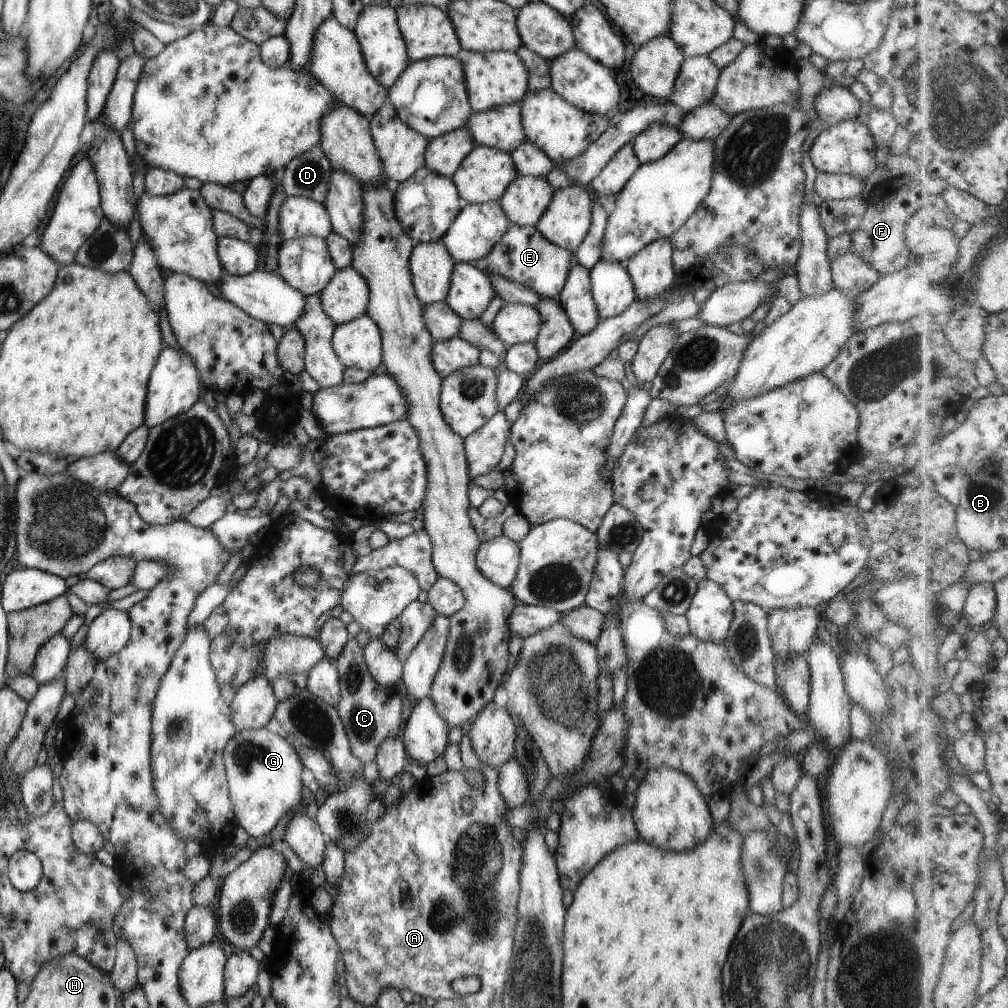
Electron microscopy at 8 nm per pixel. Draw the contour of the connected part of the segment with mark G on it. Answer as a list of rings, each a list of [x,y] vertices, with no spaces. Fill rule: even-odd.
[[[272,726],[236,730],[223,749],[224,771],[228,797],[233,805],[237,826],[248,836],[259,837],[275,826],[277,821],[298,804],[301,768],[297,748]]]

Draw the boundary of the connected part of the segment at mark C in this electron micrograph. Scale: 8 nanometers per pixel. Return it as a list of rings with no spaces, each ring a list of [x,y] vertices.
[[[353,636],[346,640],[333,663],[337,669],[340,696],[334,709],[342,719],[351,754],[363,764],[369,763],[376,757],[378,746],[384,738],[397,736],[401,724],[399,690],[379,686],[373,680],[365,664],[362,648],[357,645]]]

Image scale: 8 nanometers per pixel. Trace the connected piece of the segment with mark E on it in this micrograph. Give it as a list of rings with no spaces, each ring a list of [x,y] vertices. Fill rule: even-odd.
[[[509,225],[491,250],[473,263],[483,274],[503,277],[534,290],[540,297],[557,300],[565,282],[569,265],[575,262],[574,253],[551,244],[534,226]]]

